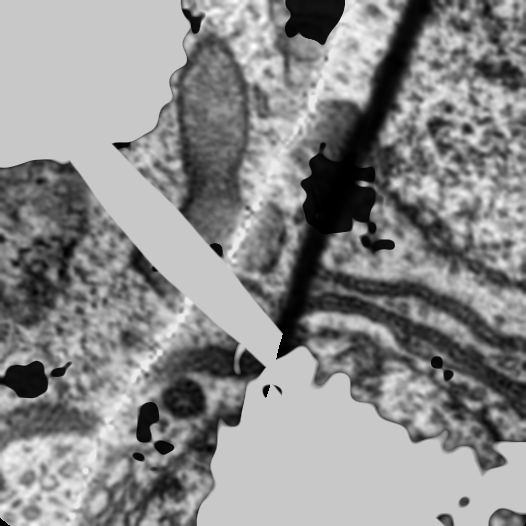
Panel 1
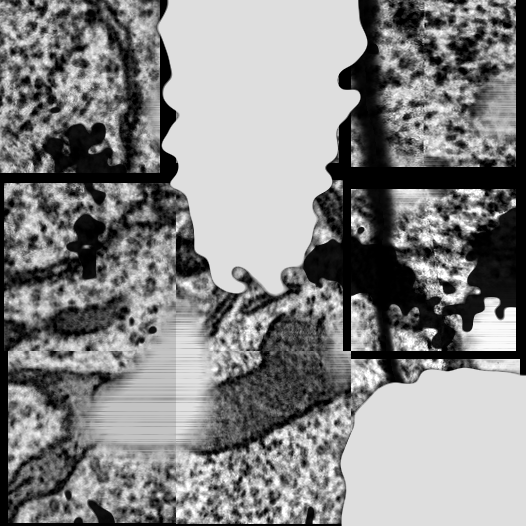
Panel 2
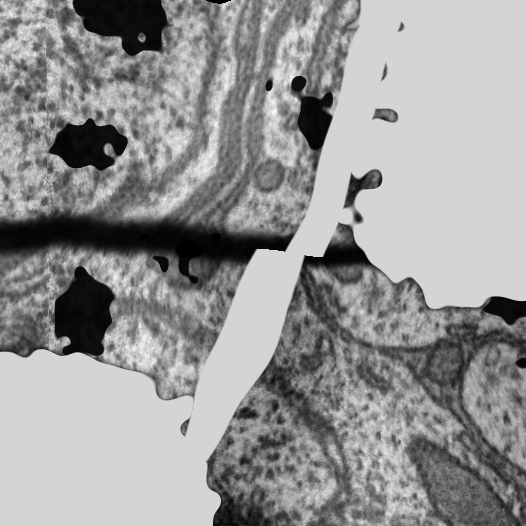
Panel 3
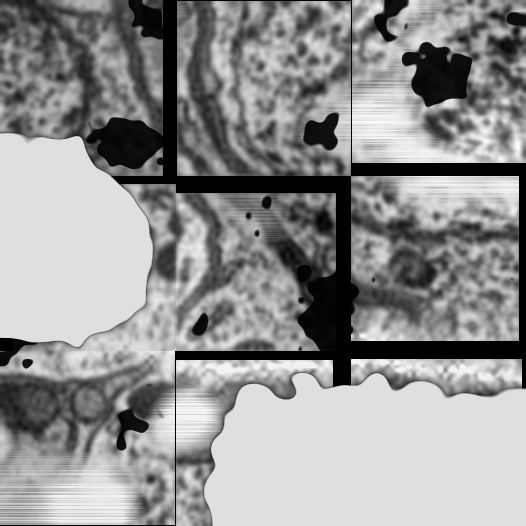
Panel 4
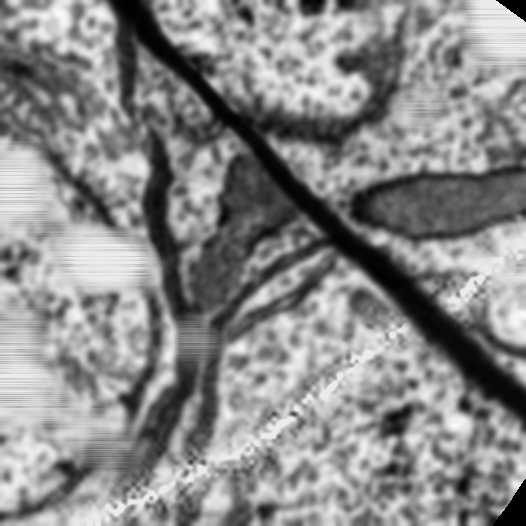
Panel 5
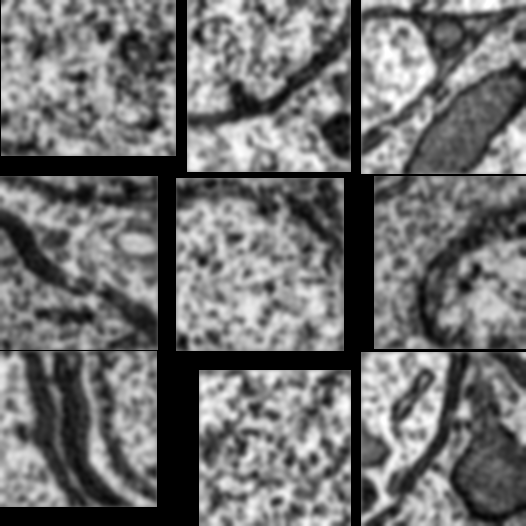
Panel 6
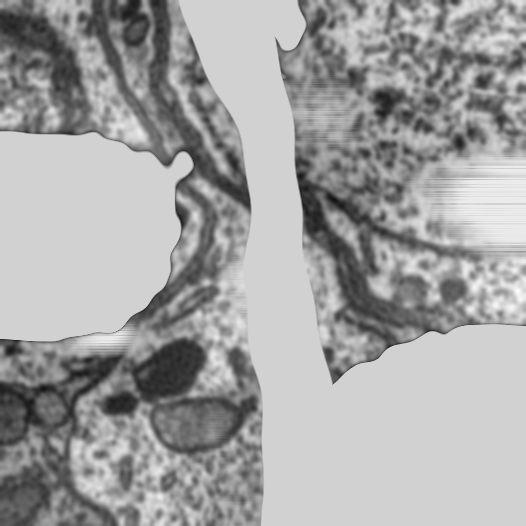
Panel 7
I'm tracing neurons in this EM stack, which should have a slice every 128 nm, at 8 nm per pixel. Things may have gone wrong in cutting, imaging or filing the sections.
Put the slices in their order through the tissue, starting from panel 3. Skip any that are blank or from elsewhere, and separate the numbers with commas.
3, 6, 5, 1, 2, 4, 7

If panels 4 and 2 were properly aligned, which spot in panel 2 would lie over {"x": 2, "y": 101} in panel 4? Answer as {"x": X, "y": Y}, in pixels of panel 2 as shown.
{"x": 22, "y": 97}

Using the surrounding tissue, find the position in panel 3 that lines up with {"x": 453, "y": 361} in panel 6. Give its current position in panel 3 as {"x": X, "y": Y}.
{"x": 240, "y": 221}

